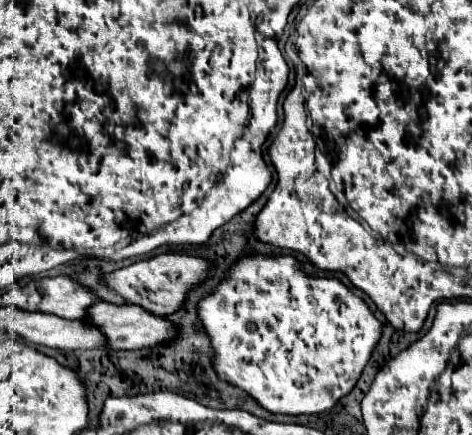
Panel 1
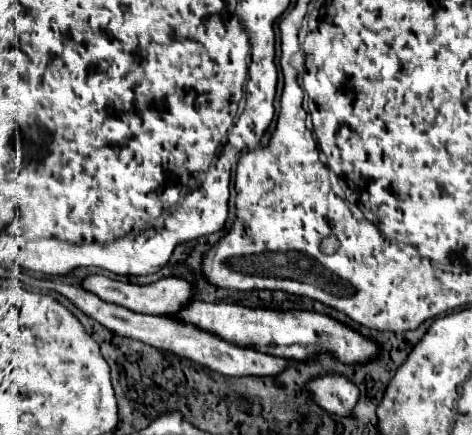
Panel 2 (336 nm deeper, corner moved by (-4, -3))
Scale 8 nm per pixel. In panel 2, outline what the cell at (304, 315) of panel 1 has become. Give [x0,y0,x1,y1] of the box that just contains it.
[308,376,358,416]

